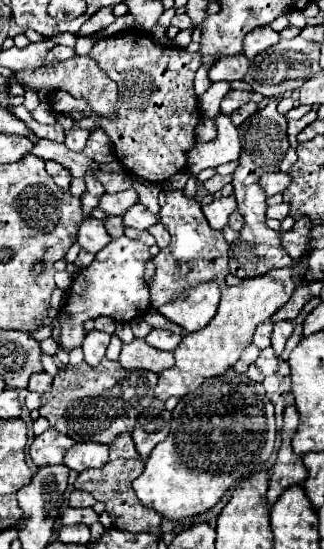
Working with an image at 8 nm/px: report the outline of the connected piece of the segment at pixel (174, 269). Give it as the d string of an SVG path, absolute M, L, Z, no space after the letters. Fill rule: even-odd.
M173 190L167 194L167 204L161 208L159 216L171 234L171 244L153 258L157 272L151 284L151 306L159 308L175 294L181 294L205 280L215 280L221 288L225 288L225 276L229 274L229 244L223 238L223 232L213 230L203 218L201 204L193 198L185 198L181 190Z

